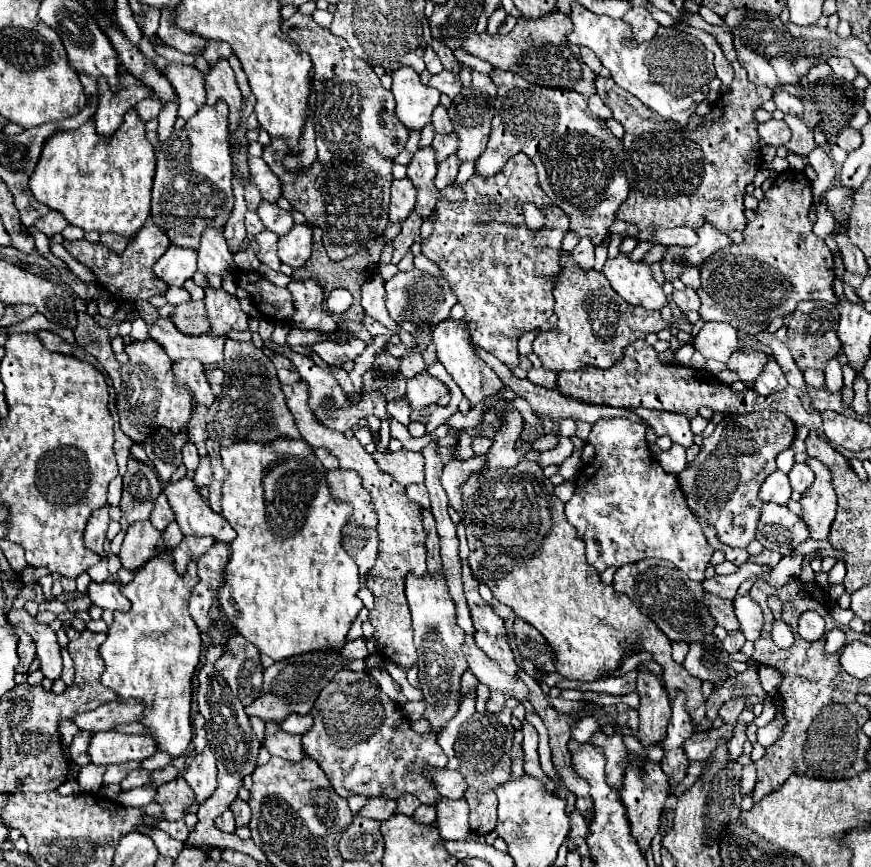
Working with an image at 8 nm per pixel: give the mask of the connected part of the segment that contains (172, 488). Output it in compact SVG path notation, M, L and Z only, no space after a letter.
M187 477L179 481L167 481L163 493L175 511L175 521L185 535L213 535L215 541L231 543L235 539L235 529L223 519L223 515L211 511L211 507L199 495L195 483Z

